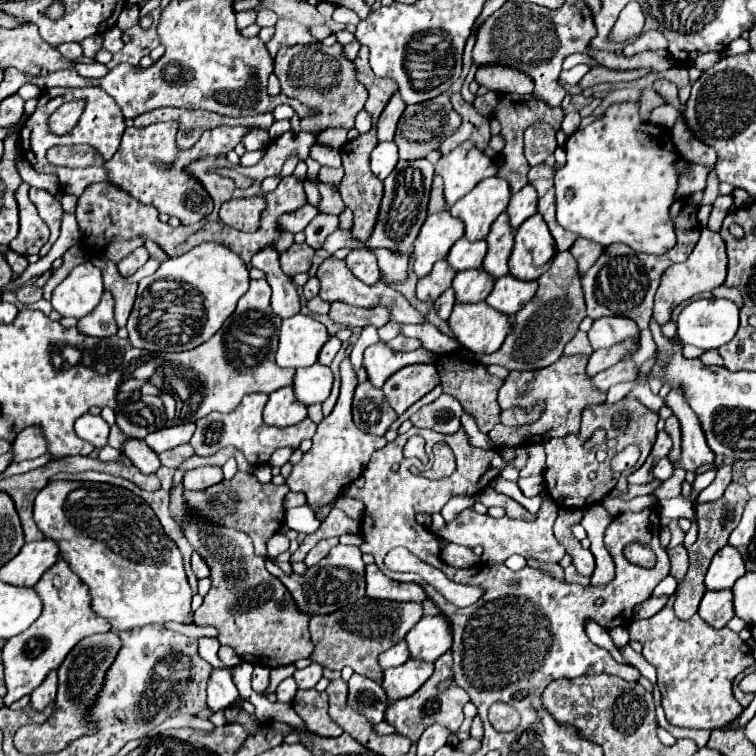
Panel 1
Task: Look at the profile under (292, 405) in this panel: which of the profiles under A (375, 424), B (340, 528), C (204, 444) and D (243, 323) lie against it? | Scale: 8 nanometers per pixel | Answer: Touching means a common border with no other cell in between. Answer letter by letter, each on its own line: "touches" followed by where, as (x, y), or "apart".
A: apart
B: apart
C: touches (263, 409)
D: touches (280, 388)

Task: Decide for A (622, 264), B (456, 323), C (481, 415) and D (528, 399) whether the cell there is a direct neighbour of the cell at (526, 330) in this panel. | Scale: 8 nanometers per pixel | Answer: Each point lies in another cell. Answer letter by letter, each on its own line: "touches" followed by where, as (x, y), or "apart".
A: touches (584, 304)
B: touches (500, 346)
C: touches (479, 361)
D: touches (538, 368)

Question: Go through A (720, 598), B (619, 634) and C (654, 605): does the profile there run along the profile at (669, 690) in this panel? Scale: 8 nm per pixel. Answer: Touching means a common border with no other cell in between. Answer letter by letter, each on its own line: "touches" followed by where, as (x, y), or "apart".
A: touches (709, 624)
B: touches (628, 632)
C: touches (654, 614)

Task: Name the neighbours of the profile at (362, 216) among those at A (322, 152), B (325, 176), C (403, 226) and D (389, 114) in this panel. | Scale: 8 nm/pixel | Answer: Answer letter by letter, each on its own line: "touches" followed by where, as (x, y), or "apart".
A: touches (340, 157)
B: touches (343, 176)
C: touches (378, 211)
D: touches (376, 133)

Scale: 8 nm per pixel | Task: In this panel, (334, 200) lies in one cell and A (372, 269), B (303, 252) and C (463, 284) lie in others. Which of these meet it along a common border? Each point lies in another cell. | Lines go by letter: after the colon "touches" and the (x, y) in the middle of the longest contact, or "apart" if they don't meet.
A: apart
B: apart
C: apart

